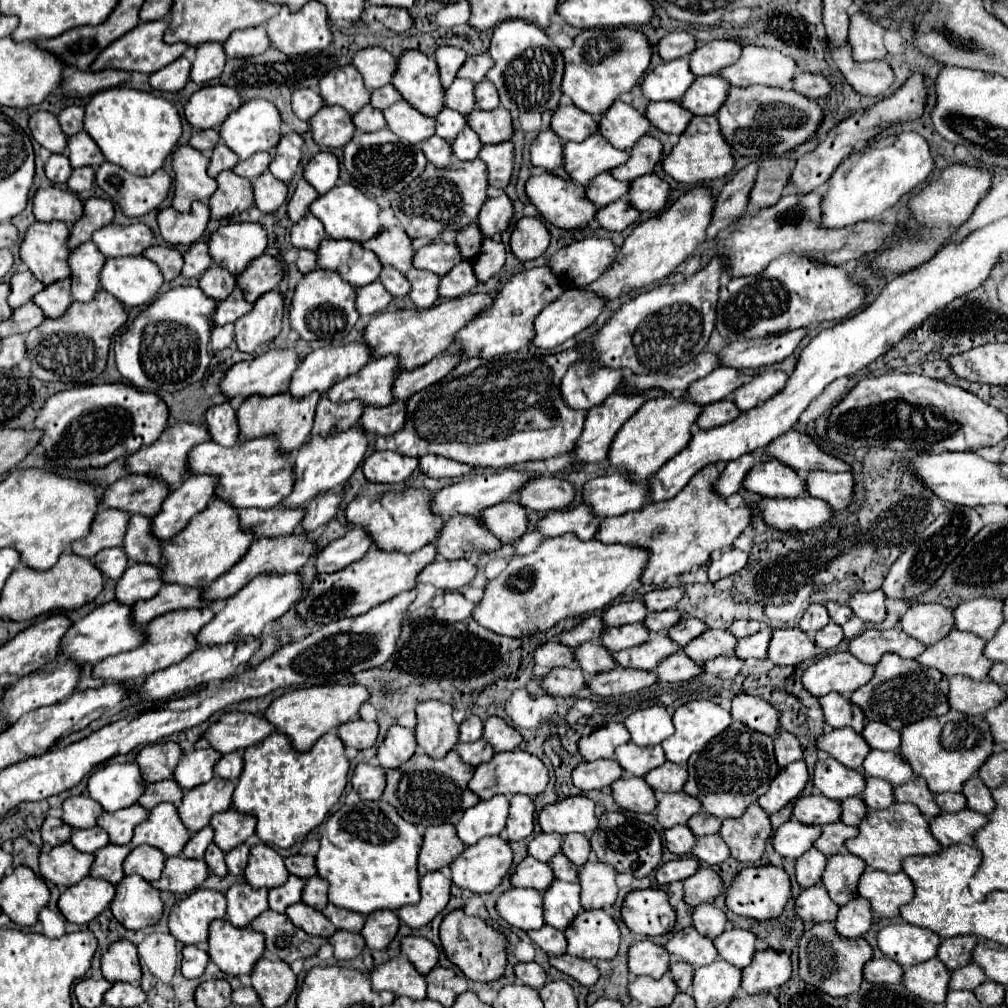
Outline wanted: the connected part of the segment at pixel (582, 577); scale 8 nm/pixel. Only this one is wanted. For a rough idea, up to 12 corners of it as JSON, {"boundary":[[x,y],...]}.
{"boundary":[[547,538],[473,618],[509,638],[603,610],[647,552]]}

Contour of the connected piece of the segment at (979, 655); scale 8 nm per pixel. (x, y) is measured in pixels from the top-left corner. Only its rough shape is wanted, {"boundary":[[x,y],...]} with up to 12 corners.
{"boundary":[[951,632],[917,662],[947,678],[985,680],[983,638]]}

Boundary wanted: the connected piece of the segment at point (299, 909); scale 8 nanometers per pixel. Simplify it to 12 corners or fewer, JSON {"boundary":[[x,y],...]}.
{"boundary":[[299,902],[287,916],[307,934],[333,934],[323,912]]}

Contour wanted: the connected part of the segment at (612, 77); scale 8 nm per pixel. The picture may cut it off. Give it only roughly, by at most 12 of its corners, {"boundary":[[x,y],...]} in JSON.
{"boundary":[[591,28],[563,50],[563,94],[599,118],[643,78],[635,28]]}

